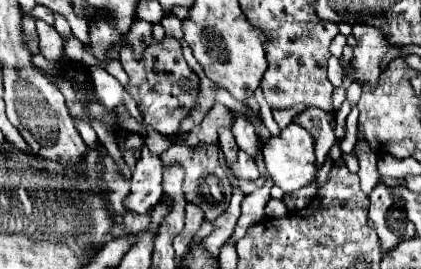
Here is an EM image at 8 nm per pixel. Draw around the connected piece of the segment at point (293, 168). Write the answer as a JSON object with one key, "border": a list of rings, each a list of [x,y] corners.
{"border":[[[291,123],[279,135],[273,135],[263,145],[263,157],[265,157],[265,165],[267,165],[275,185],[281,187],[285,193],[293,193],[315,179],[317,167],[315,167],[313,137],[309,135],[309,131],[305,127],[301,127],[297,123]]]}

